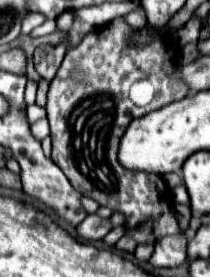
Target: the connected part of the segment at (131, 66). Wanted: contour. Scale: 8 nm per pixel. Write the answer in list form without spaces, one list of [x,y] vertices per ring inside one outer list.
[[[121,18],[91,30],[79,46],[67,50],[65,60],[49,86],[47,94],[47,118],[51,124],[51,140],[53,140],[53,162],[67,174],[69,182],[83,196],[93,198],[101,206],[111,208],[113,212],[125,214],[125,234],[135,238],[139,244],[155,244],[163,236],[183,234],[185,230],[179,226],[173,212],[173,194],[161,176],[157,174],[131,174],[117,160],[117,146],[127,128],[127,124],[147,112],[153,112],[165,104],[181,100],[187,96],[187,86],[173,78],[175,68],[175,48],[171,42],[153,42],[145,48],[127,46],[127,38],[133,34],[129,26],[121,22]]]

